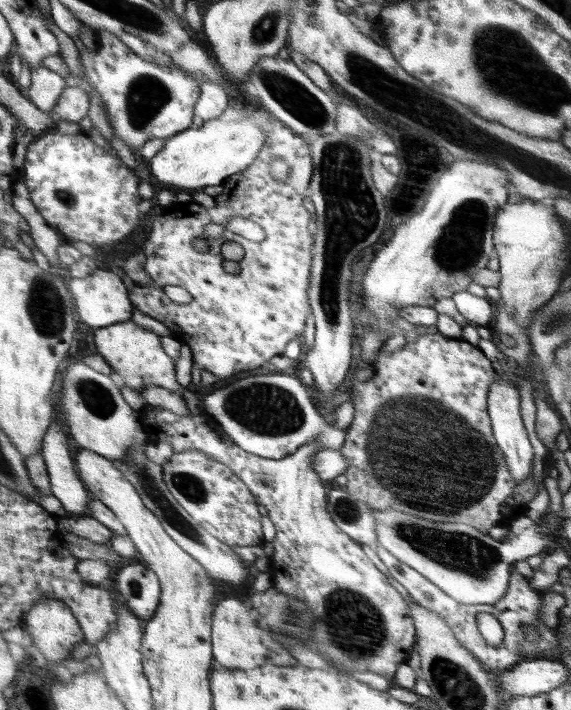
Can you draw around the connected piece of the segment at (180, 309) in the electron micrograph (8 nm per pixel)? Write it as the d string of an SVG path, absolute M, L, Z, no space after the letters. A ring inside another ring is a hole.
M276 118L270 119L270 124L267 127L265 132L265 141L263 142L263 147L260 149L260 152L256 155L256 158L252 163L249 164L243 171L236 173L229 178L225 184L225 190L222 191L220 195L217 195L215 198L216 207L208 209L202 206L199 206L194 201L191 201L186 206L178 206L178 210L172 210L168 216L158 216L154 220L154 226L152 226L152 232L144 244L144 255L146 255L146 263L144 265L144 270L146 274L150 276L152 284L136 284L133 289L129 289L129 299L132 303L133 308L138 308L140 312L152 316L156 320L159 320L170 330L172 336L176 338L190 349L191 359L193 363L198 365L200 369L206 369L208 372L214 373L214 376L217 376L219 379L232 376L237 372L242 372L243 370L252 370L262 367L263 365L268 365L269 360L273 356L278 356L283 354L283 350L286 348L286 345L292 339L301 337L303 334L306 318L311 313L311 306L309 305L309 298L307 296L307 291L309 290L309 278L311 276L311 258L312 258L312 244L313 238L310 234L308 226L310 226L311 215L310 212L304 207L304 196L309 193L309 184L313 171L313 162L310 156L309 141L302 135L296 134L291 128L288 128L282 121L279 121ZM272 159L284 159L286 164L289 166L289 173L286 180L283 182L277 182L272 176L269 175L269 164L272 162ZM233 216L243 216L244 218L254 221L256 224L260 225L264 232L266 233L266 238L263 242L251 242L246 241L243 237L230 230L224 229L224 234L220 238L207 238L204 234L204 227L208 224L214 223L222 225L223 227L230 221ZM194 239L204 239L208 242L209 248L208 252L202 253L197 252L193 246ZM227 241L234 241L244 249L244 258L238 262L240 264L241 271L238 275L232 275L226 273L222 267L224 258L221 254L221 247ZM166 286L180 286L186 291L188 291L192 296L192 301L190 303L176 304L173 302L164 292L164 287Z

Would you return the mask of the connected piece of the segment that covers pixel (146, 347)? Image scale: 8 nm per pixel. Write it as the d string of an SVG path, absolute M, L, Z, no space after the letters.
M128 320L110 326L96 329L96 336L92 337L94 348L97 348L99 356L110 365L113 370L113 376L120 385L128 386L138 393L145 386L161 386L170 389L172 392L179 392L186 401L188 410L193 415L200 415L204 411L204 404L194 389L182 387L176 381L175 360L170 358L162 348L160 336L153 331L143 329Z

